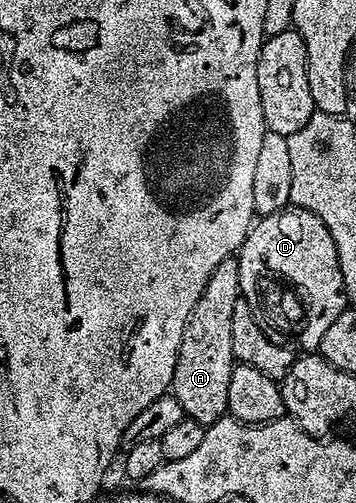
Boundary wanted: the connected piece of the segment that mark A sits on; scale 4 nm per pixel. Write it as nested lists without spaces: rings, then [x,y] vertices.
[[[232,258],[221,262],[221,266],[213,270],[201,298],[197,298],[197,306],[193,306],[193,314],[189,314],[183,331],[181,350],[177,354],[169,392],[177,398],[177,402],[181,402],[186,419],[195,420],[204,426],[228,415],[229,378],[236,363],[229,326],[233,322],[233,310],[240,300],[239,261]]]

